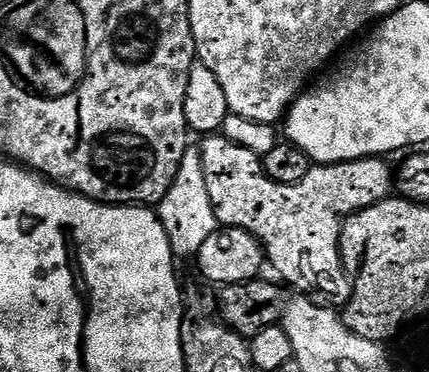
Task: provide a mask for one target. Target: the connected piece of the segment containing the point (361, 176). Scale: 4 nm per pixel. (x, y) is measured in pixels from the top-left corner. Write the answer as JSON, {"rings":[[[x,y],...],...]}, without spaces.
{"rings":[[[214,133],[212,135],[204,136],[200,140],[199,150],[201,153],[201,163],[202,163],[202,173],[205,174],[205,188],[207,189],[207,194],[210,197],[211,205],[214,209],[214,215],[217,218],[218,224],[221,227],[238,227],[243,229],[247,233],[251,233],[261,242],[261,247],[265,250],[265,257],[268,266],[274,267],[279,274],[287,277],[290,288],[298,287],[298,292],[301,293],[313,293],[309,291],[317,291],[316,298],[319,300],[321,306],[332,307],[334,309],[344,309],[349,305],[349,299],[353,296],[353,279],[351,278],[345,270],[347,270],[347,264],[341,258],[341,229],[342,224],[345,222],[346,218],[356,212],[367,209],[373,206],[374,203],[381,203],[385,199],[390,198],[391,192],[395,187],[395,175],[391,170],[389,172],[389,167],[384,158],[374,157],[371,159],[356,159],[350,163],[326,163],[324,165],[313,165],[310,171],[305,177],[303,177],[301,183],[295,185],[291,184],[281,184],[277,183],[273,179],[269,179],[265,173],[265,169],[262,167],[262,156],[257,155],[249,148],[241,147],[239,144],[232,143],[229,139],[221,133]]]}

